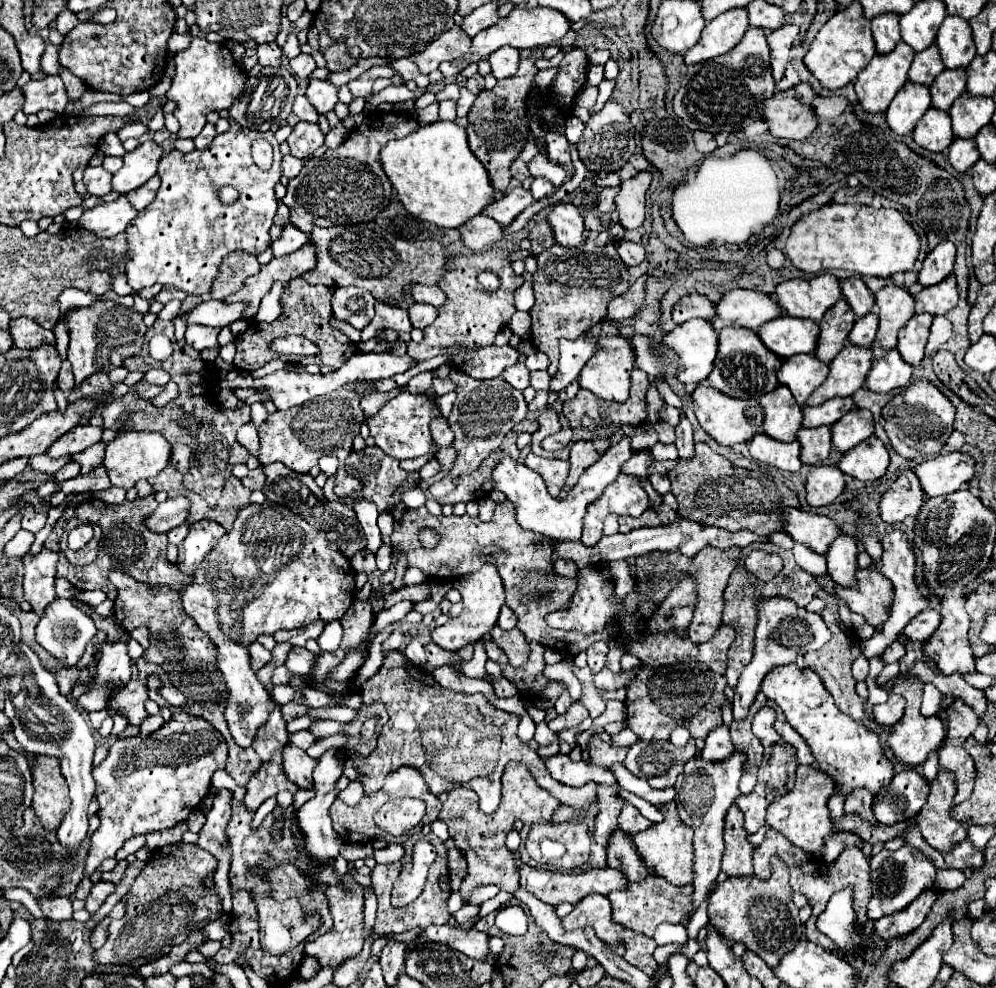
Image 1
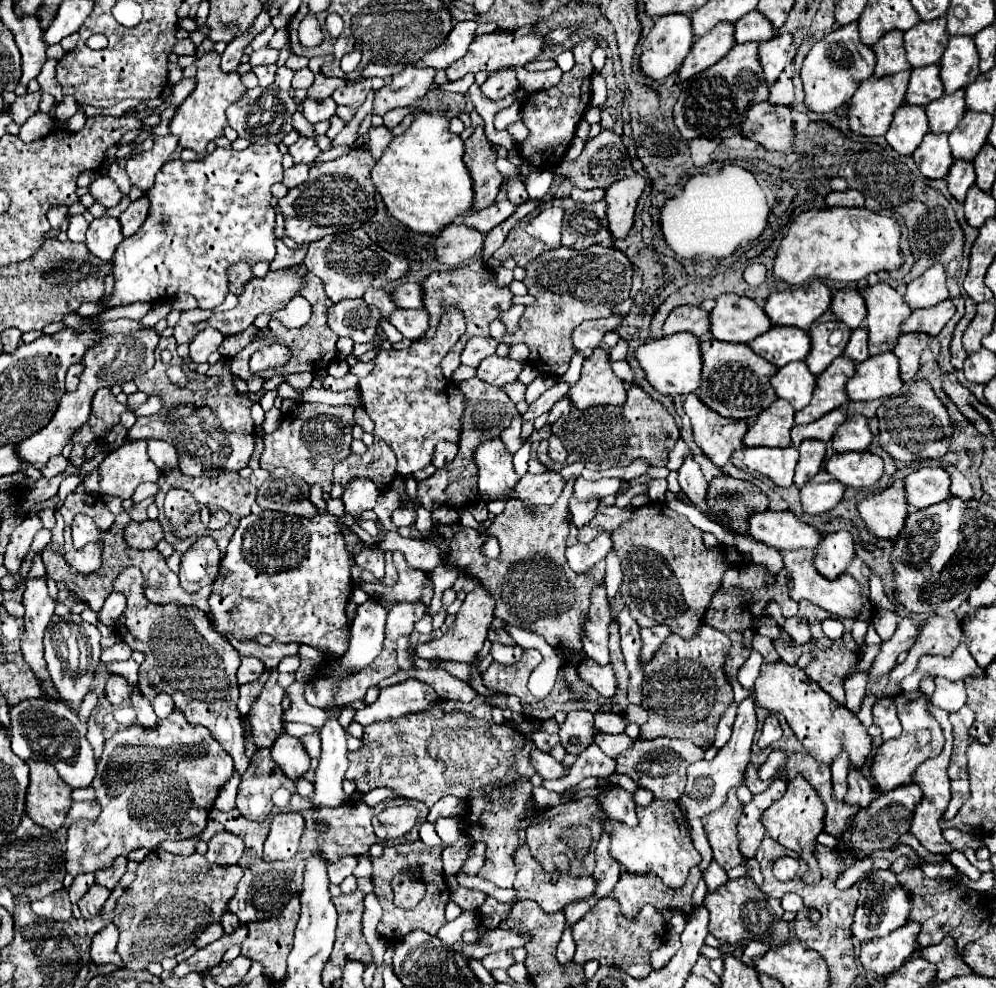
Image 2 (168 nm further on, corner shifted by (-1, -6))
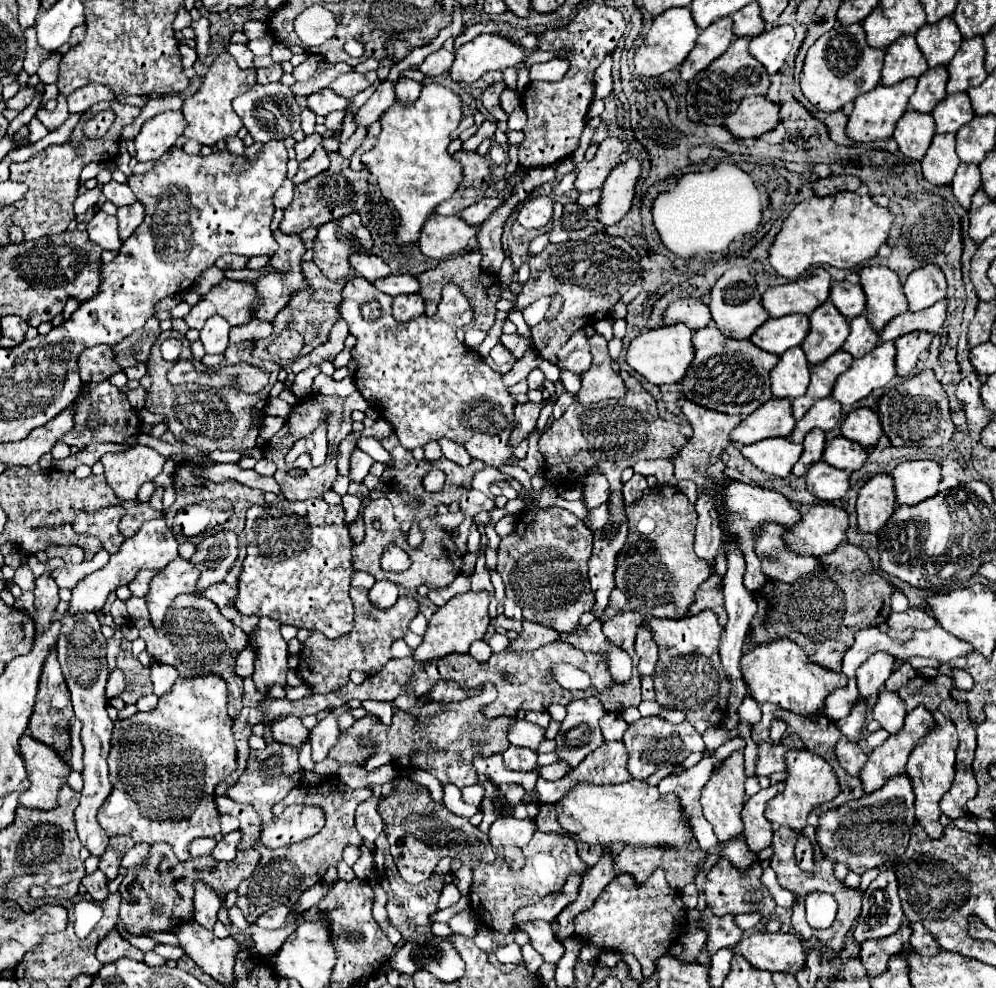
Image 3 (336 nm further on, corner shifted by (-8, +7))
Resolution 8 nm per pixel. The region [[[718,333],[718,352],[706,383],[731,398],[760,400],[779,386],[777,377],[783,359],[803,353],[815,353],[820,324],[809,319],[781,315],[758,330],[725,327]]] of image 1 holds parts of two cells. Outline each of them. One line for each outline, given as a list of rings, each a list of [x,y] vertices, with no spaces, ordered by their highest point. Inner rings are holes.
[[[783,314],[764,323],[757,332],[765,347],[786,359],[803,353],[815,353],[820,324]]]
[[[725,327],[718,333],[718,352],[706,383],[731,398],[760,400],[779,386],[777,377],[783,359],[764,346],[757,330]]]

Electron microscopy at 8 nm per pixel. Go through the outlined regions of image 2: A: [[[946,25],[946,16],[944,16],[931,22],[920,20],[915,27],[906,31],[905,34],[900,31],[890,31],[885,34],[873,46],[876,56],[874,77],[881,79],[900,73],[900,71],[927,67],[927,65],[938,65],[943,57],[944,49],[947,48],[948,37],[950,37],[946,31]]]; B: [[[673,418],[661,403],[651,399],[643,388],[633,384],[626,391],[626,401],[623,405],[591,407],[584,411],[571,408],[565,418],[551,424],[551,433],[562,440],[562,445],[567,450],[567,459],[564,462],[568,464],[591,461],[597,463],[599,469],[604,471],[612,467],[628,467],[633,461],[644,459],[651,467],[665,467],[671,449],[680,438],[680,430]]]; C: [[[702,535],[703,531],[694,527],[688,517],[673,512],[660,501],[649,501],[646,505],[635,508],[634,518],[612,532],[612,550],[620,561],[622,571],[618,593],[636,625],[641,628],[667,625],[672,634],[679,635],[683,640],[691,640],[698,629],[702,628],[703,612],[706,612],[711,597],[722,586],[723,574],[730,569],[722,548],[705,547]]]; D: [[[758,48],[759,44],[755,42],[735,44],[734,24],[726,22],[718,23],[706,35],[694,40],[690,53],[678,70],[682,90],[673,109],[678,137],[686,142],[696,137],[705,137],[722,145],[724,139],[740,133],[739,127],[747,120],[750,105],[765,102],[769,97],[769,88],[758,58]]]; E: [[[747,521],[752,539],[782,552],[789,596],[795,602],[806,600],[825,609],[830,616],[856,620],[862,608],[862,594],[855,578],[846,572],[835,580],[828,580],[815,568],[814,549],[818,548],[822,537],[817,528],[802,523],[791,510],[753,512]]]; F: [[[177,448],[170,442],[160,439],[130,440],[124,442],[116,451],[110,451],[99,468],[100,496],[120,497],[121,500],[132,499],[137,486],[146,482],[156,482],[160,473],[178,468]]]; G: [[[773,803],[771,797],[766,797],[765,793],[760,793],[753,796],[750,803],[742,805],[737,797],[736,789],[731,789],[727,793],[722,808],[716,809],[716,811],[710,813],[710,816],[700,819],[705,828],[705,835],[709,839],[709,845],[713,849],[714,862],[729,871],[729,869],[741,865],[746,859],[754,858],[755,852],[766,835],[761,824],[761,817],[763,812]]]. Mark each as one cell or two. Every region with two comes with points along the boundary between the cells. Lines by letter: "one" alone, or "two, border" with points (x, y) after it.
A: two, border (904, 34), (905, 58), (912, 68)
B: one
C: one
D: two, border (734, 43), (721, 59), (682, 82)
E: two, border (813, 550), (802, 547), (782, 552)
F: two, border (147, 441), (148, 456), (161, 472)
G: two, border (744, 805), (736, 822), (738, 850), (744, 860)

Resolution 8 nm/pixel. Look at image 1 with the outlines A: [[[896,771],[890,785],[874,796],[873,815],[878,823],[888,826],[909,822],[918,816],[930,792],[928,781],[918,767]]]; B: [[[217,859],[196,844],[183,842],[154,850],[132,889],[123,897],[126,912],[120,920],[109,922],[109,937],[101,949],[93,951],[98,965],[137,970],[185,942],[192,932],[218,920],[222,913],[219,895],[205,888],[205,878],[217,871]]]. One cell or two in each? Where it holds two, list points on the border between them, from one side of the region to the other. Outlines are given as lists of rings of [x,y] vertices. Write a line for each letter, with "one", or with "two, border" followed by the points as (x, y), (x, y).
A: one
B: one

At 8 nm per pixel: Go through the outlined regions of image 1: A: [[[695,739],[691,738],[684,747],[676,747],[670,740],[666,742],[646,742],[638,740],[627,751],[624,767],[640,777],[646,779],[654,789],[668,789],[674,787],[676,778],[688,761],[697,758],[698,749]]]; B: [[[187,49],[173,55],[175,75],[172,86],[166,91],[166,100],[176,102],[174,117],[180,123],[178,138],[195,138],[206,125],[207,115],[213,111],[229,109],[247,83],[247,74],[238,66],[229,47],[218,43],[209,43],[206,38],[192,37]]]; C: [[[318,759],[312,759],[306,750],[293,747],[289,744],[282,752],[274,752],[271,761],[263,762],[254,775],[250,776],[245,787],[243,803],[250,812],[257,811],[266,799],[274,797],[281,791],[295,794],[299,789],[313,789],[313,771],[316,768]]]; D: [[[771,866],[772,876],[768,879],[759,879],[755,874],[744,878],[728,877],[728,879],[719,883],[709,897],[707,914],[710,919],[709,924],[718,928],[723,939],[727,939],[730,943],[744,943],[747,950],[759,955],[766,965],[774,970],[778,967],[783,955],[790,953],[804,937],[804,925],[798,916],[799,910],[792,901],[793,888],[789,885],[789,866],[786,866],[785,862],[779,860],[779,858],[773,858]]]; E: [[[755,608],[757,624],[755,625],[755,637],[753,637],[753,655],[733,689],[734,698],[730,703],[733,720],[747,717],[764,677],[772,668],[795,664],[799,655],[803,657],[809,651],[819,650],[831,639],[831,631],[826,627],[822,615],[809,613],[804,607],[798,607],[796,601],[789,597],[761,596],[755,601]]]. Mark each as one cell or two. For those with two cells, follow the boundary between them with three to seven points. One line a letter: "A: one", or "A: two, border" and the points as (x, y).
A: one
B: one
C: two, border (281, 752), (283, 773), (299, 788)
D: one
E: one

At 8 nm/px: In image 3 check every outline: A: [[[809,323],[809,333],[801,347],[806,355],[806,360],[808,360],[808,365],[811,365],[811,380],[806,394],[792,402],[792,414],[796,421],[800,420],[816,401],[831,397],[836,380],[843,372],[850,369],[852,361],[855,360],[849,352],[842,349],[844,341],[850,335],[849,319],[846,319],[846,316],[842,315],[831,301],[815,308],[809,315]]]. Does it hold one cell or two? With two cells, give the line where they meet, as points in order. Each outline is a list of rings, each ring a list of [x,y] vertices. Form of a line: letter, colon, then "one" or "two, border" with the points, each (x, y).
A: two, border (841, 349), (826, 358), (811, 366)

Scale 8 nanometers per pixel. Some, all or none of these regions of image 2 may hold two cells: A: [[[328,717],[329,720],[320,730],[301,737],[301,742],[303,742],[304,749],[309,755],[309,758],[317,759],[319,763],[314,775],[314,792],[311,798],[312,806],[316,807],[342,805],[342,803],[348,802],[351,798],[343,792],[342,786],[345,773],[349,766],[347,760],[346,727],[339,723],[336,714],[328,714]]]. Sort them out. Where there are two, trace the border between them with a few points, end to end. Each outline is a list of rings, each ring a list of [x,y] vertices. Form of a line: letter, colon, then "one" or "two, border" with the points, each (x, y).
A: two, border (318, 730), (319, 743), (321, 745), (318, 760)

